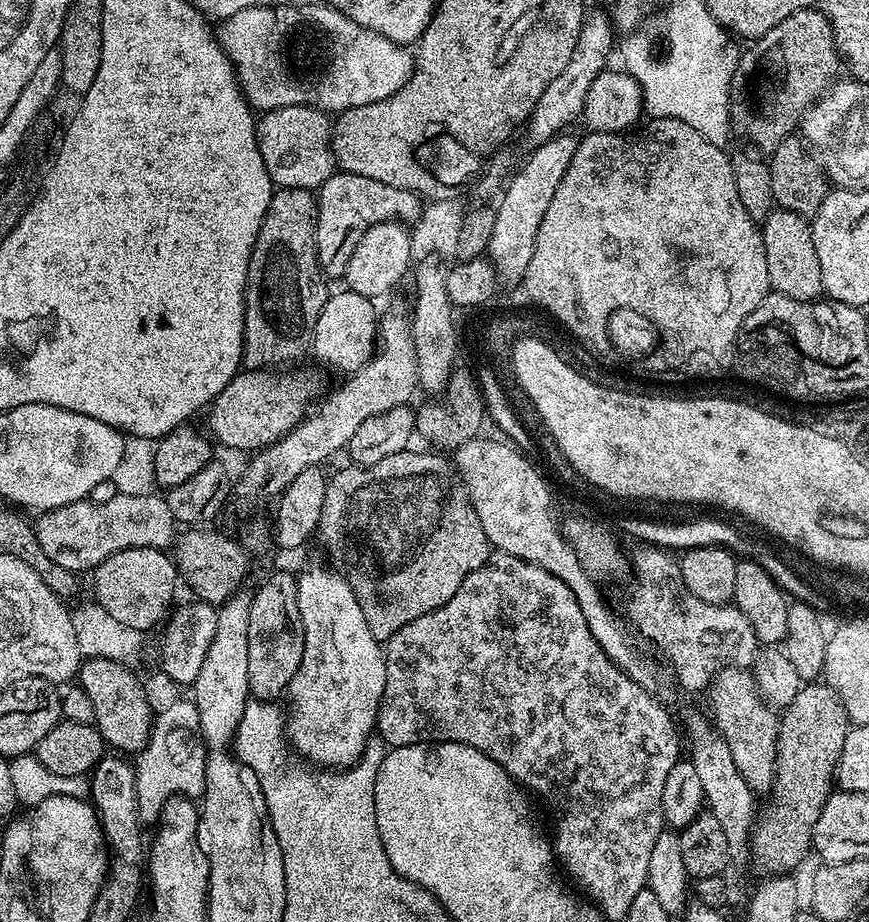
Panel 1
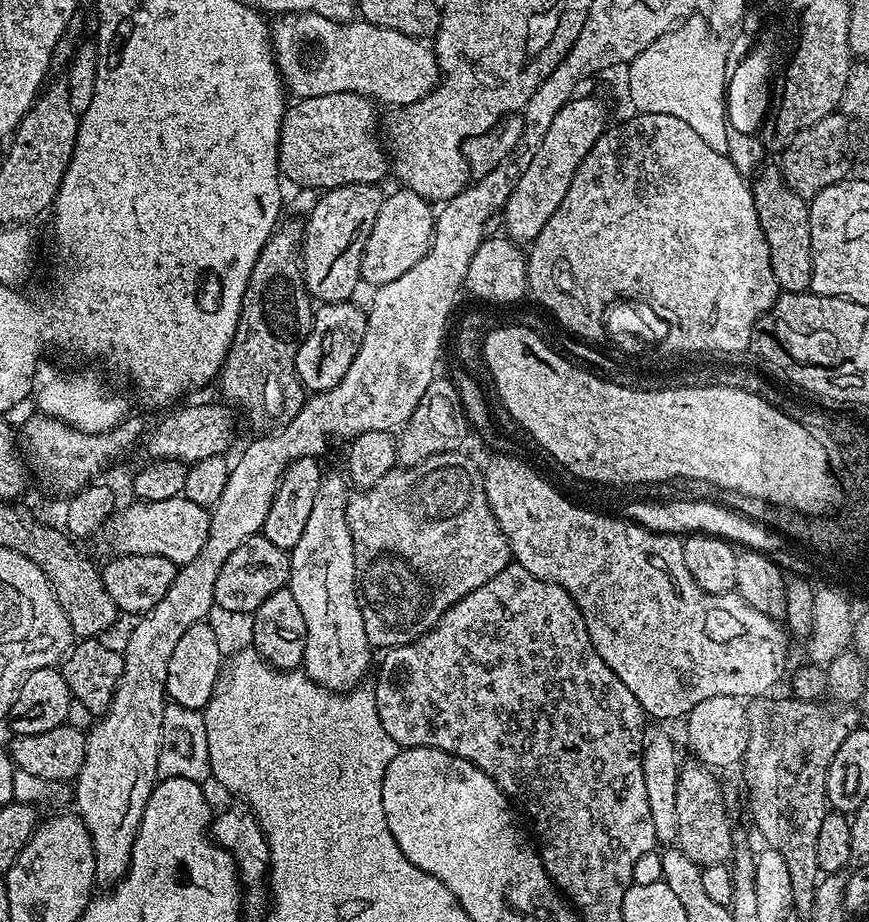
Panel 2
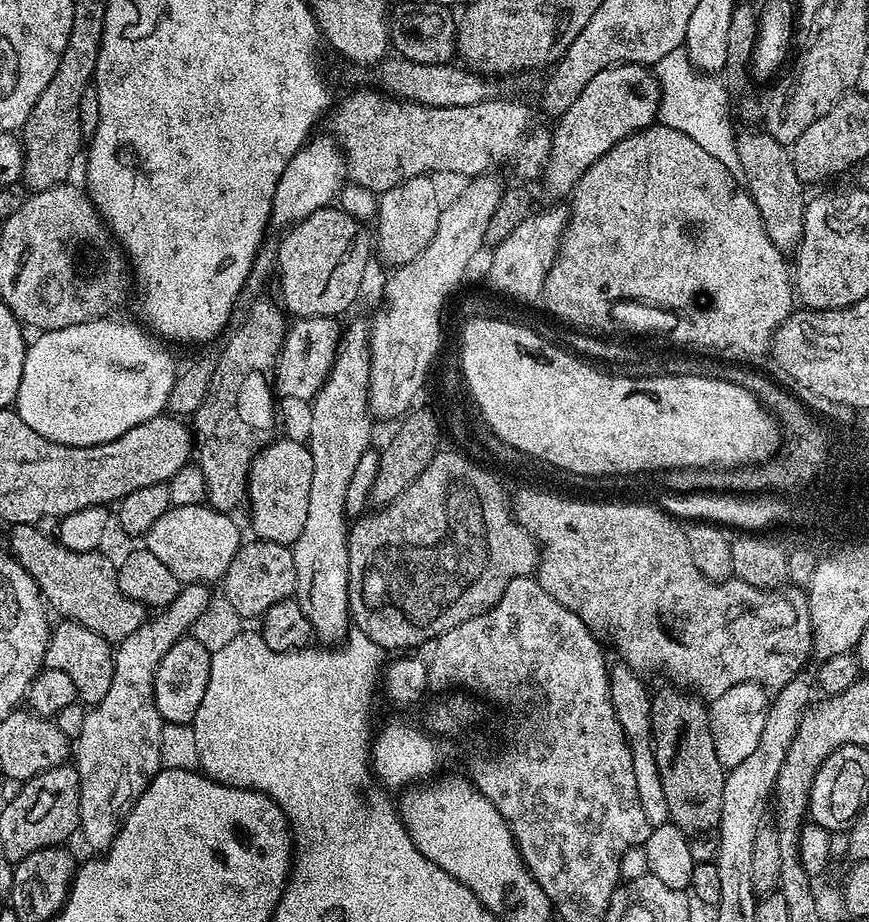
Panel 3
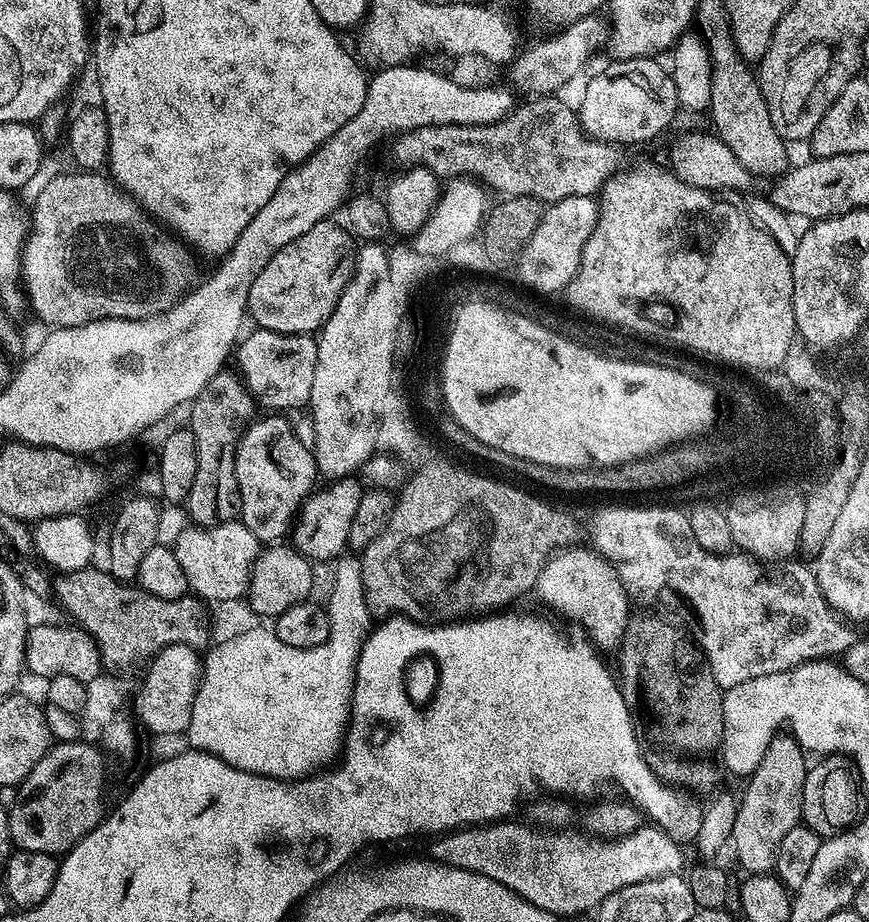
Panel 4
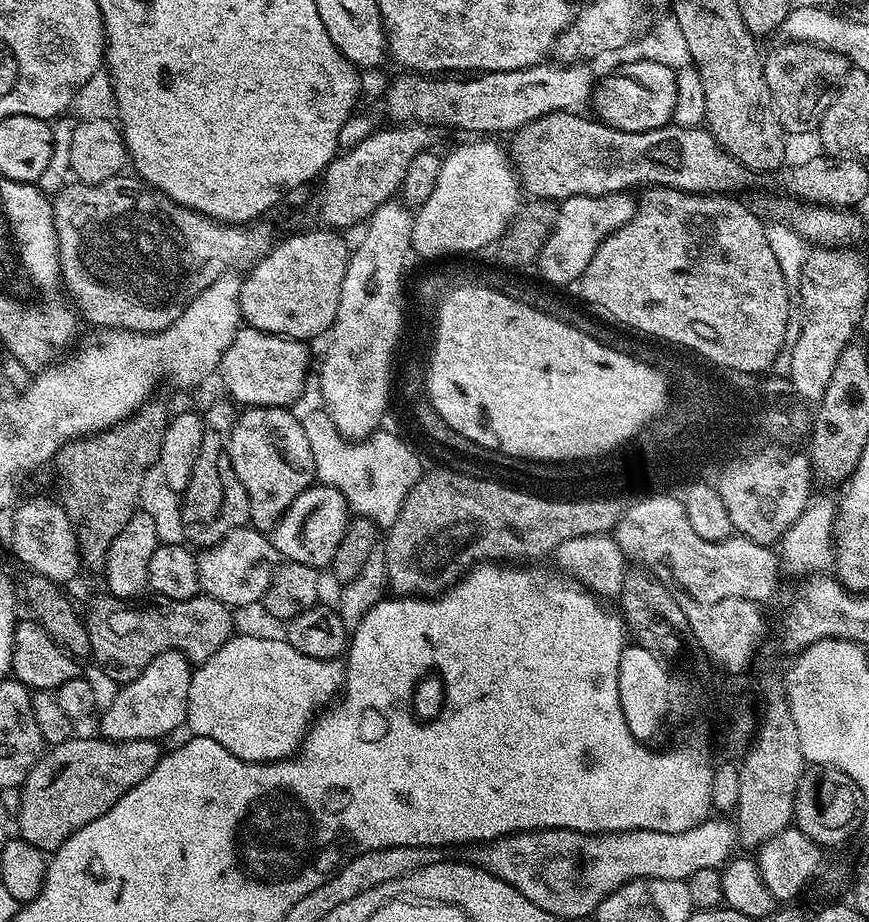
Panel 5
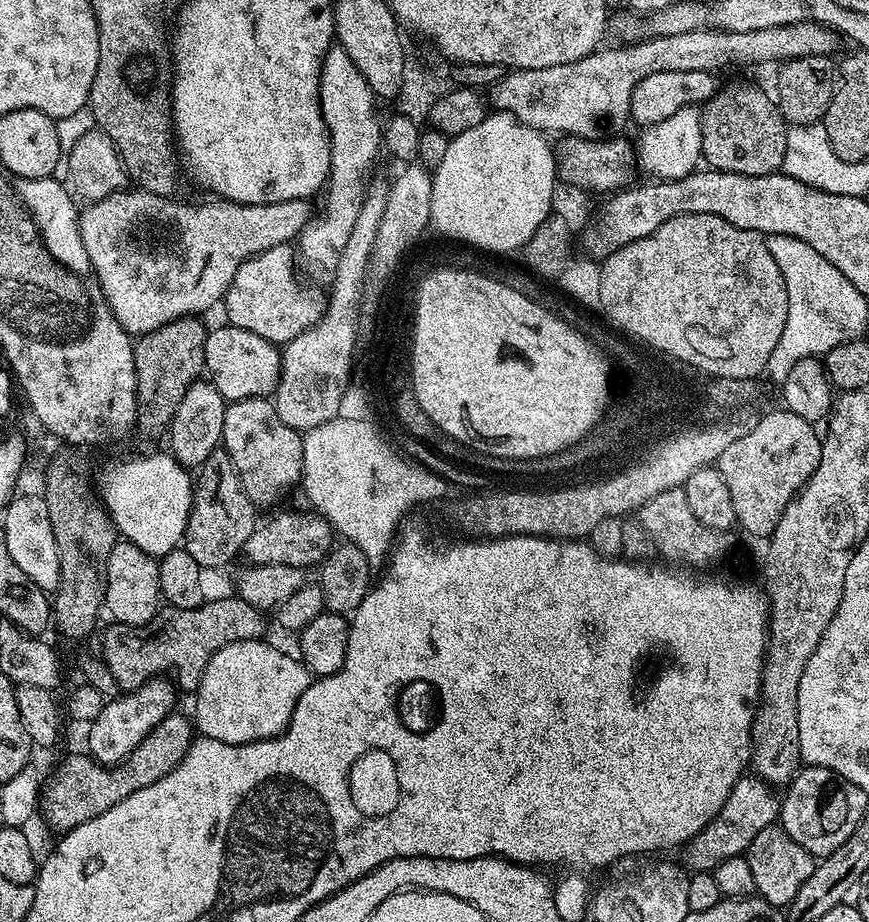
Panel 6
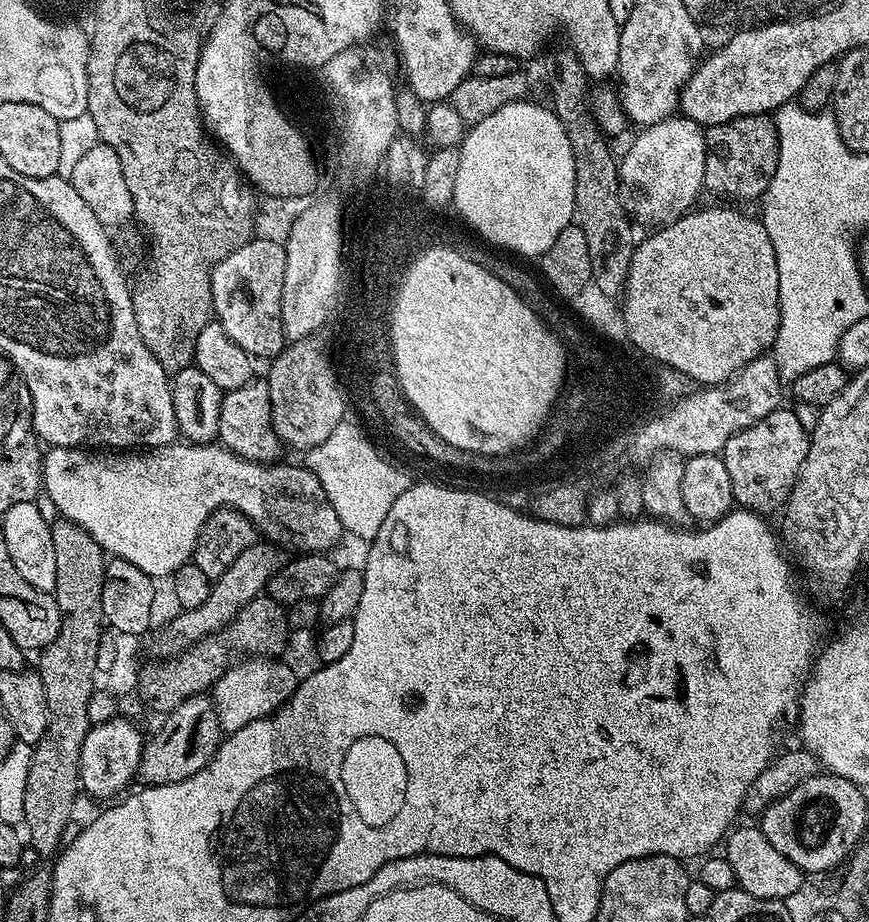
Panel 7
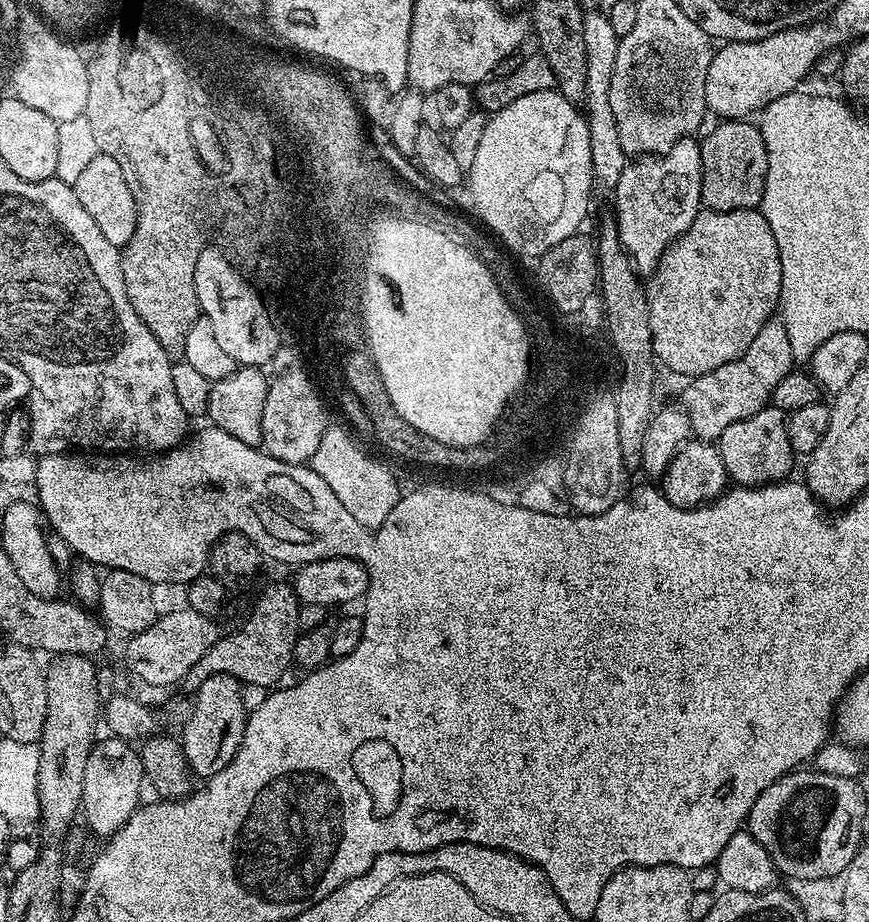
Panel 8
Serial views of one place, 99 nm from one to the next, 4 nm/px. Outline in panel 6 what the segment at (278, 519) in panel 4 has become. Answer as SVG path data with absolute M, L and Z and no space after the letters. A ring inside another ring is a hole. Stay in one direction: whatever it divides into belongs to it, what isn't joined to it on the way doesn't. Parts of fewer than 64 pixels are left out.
M251 396L245 400L233 400L225 407L222 448L231 458L246 494L257 506L282 499L295 484L297 487L301 483L304 474L304 437L299 431L282 422L271 399Z

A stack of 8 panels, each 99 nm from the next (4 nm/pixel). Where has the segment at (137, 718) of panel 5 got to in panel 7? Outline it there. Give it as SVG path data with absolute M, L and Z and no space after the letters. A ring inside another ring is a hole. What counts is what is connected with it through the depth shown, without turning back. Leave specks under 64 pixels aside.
M113 718L89 727L86 742L82 742L80 759L80 786L85 793L89 792L96 800L111 801L125 791L123 788L131 780L137 779L145 741L138 729L131 720L123 718Z

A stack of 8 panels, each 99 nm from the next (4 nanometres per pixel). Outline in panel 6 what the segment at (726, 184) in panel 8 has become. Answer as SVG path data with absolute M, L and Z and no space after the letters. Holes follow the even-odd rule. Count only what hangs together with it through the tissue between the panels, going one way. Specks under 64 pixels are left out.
M732 84L729 88L724 89L721 87L712 99L709 100L707 104L703 105L700 121L702 122L702 160L707 167L717 168L720 172L737 172L738 174L746 174L747 176L779 172L785 167L784 159L788 156L788 131L790 131L790 128L783 114L780 113L777 101L772 101L762 89L755 88L752 84Z

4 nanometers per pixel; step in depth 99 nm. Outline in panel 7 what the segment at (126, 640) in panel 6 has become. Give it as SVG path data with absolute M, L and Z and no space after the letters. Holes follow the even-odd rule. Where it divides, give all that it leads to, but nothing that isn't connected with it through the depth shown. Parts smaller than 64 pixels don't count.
M267 594L255 596L242 611L220 632L187 648L175 658L156 662L153 668L139 669L138 692L152 712L167 714L182 706L186 698L207 693L219 676L237 658L276 658L281 655L288 641L288 614L285 605Z

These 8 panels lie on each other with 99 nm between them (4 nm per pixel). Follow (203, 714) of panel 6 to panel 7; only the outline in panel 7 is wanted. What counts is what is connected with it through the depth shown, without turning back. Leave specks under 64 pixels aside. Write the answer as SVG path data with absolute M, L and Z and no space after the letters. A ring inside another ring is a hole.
M244 658L233 663L217 678L210 692L221 729L231 734L263 716L271 716L294 694L297 683L295 674L276 658Z

